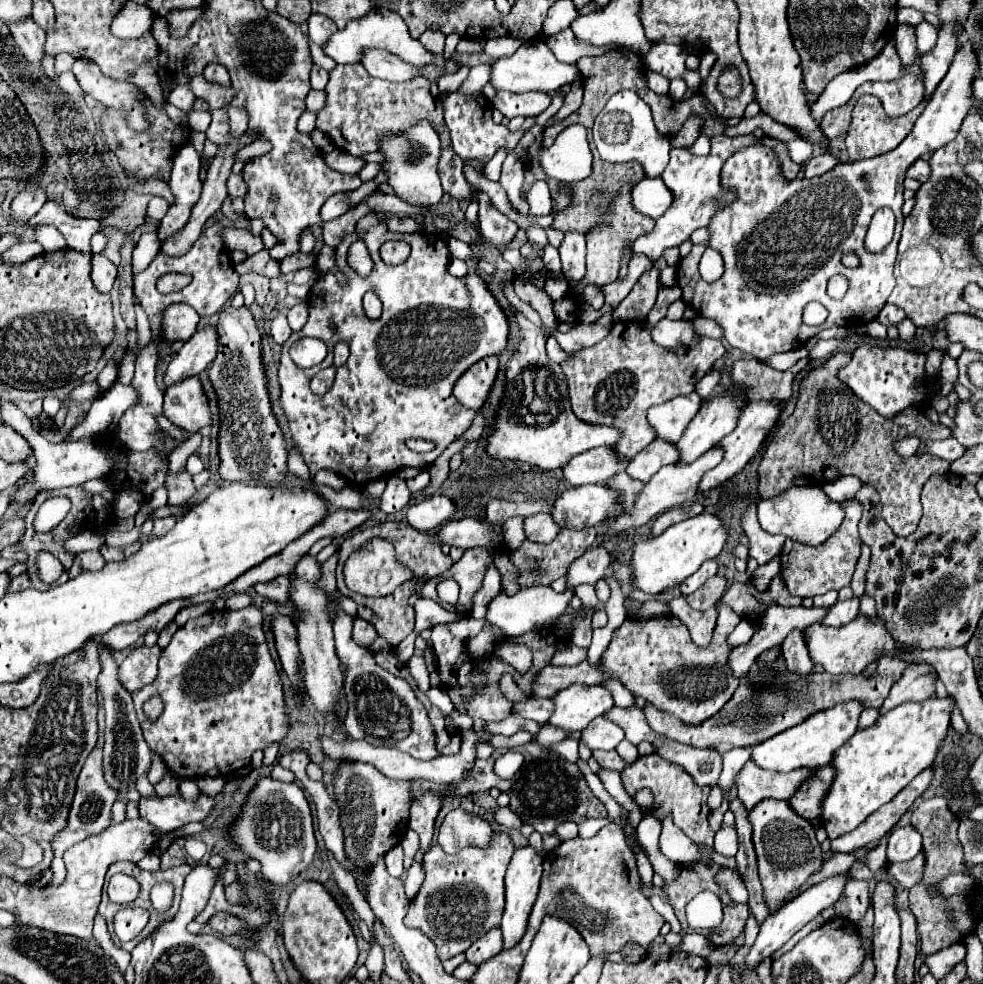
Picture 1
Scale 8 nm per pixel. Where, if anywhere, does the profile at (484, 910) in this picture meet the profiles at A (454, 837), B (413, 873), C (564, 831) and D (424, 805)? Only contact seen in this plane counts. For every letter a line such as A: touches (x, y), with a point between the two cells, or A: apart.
A: touches (466, 847)
B: touches (422, 881)
C: apart
D: touches (426, 851)

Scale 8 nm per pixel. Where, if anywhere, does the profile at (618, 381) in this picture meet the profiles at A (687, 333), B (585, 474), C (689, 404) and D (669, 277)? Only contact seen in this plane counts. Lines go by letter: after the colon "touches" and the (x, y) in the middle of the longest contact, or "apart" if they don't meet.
A: touches (659, 344)
B: touches (618, 455)
C: touches (658, 405)
D: touches (668, 287)

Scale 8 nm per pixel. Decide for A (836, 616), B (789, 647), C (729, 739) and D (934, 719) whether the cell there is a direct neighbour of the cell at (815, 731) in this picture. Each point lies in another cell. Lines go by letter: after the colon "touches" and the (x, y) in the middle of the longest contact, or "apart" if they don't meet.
A: apart
B: apart
C: touches (810, 716)
D: touches (842, 744)

